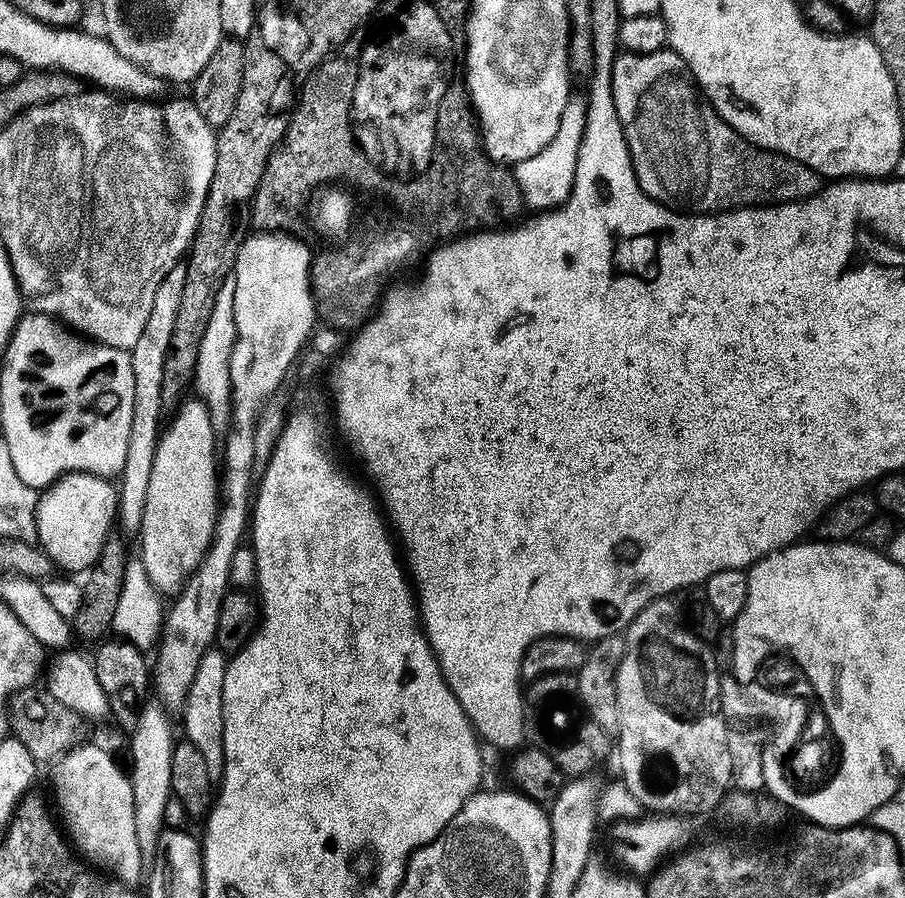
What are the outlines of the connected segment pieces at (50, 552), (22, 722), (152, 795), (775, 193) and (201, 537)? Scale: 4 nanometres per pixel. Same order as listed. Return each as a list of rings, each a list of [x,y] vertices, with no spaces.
[[[70,472],[60,477],[59,480],[56,481],[55,484],[51,484],[49,488],[43,489],[42,495],[37,499],[36,502],[36,540],[38,541],[39,547],[47,554],[49,561],[53,565],[59,566],[61,564],[64,569],[69,573],[76,572],[79,568],[82,570],[91,569],[92,566],[96,563],[100,556],[100,551],[103,548],[104,540],[107,539],[109,533],[113,531],[114,528],[114,515],[118,510],[118,492],[115,487],[112,488],[107,479],[103,476],[91,476],[88,472]]]
[[[33,686],[17,692],[9,700],[7,714],[9,729],[13,739],[22,742],[32,759],[49,763],[59,759],[69,749],[75,747],[83,736],[85,719],[76,711],[58,702],[44,688]]]
[[[145,703],[141,707],[138,726],[130,732],[132,736],[130,779],[134,800],[134,830],[138,834],[140,852],[145,858],[151,858],[156,852],[160,833],[166,828],[164,822],[166,802],[172,796],[172,783],[170,782],[170,758],[174,743],[172,724],[168,721],[167,714],[169,713],[159,703],[156,704]]]
[[[671,50],[620,54],[613,62],[610,100],[616,105],[616,115],[624,129],[631,171],[644,195],[673,210],[687,210],[692,214],[719,214],[734,208],[793,204],[815,196],[820,191],[822,178],[810,170],[810,166],[799,164],[780,152],[770,152],[751,143],[741,142],[711,107],[706,106],[693,81],[683,71],[676,72],[679,68],[682,68],[681,61]]]
[[[199,398],[185,399],[183,403],[175,409],[172,421],[160,433],[160,441],[156,444],[156,453],[154,454],[154,470],[150,470],[150,486],[146,490],[146,510],[142,510],[142,526],[138,533],[140,539],[140,552],[138,559],[146,566],[146,574],[150,578],[150,582],[160,593],[161,597],[172,598],[179,593],[184,587],[188,577],[191,576],[194,569],[200,565],[202,558],[206,554],[206,550],[212,545],[212,535],[216,529],[216,514],[218,511],[218,442],[214,440],[214,425],[212,416],[208,413],[208,407],[204,405],[204,401]]]

